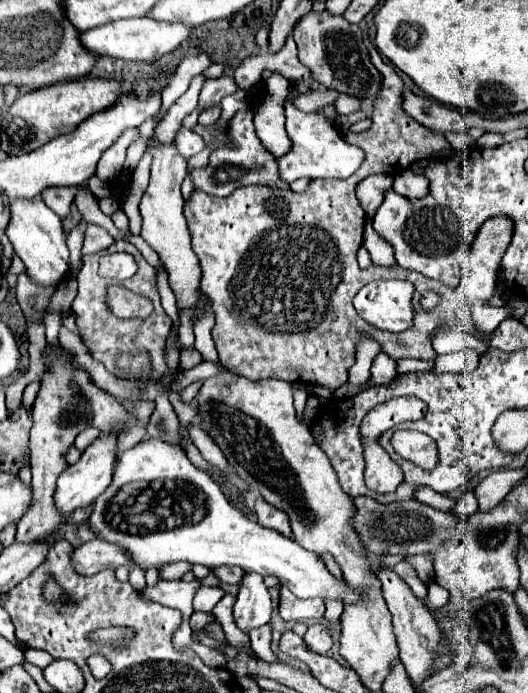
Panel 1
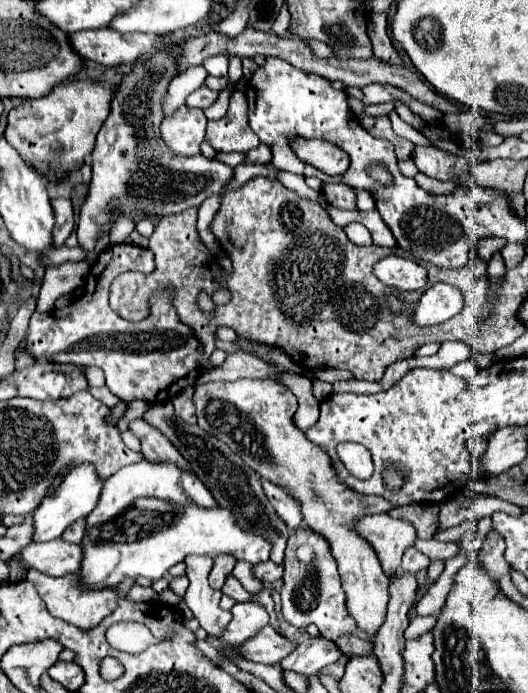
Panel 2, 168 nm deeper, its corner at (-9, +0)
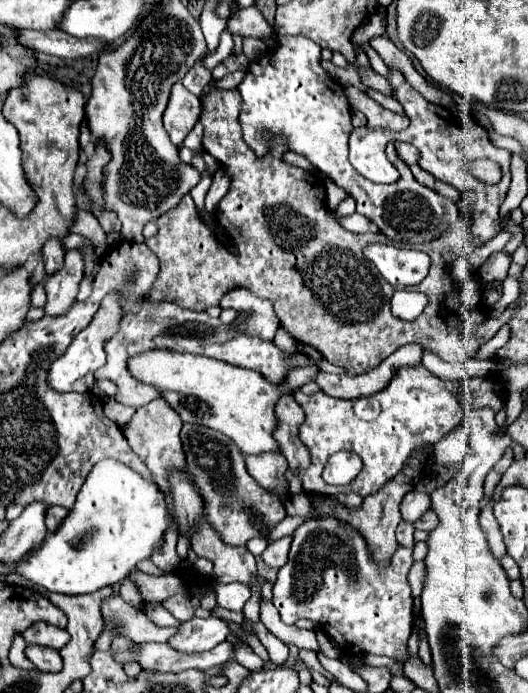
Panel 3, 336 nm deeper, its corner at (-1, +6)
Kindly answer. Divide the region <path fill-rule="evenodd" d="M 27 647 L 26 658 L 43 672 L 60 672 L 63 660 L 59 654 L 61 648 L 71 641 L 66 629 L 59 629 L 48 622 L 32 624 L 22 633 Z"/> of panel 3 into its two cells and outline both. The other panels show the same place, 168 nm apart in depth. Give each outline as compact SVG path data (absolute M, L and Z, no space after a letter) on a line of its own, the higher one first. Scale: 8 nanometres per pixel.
M43 621L28 626L22 636L28 645L39 644L43 647L55 648L57 651L71 641L71 635L68 635L66 629L59 629L57 626Z
M39 644L27 645L24 650L26 658L35 665L36 669L43 672L60 672L63 660L55 648L40 646Z

